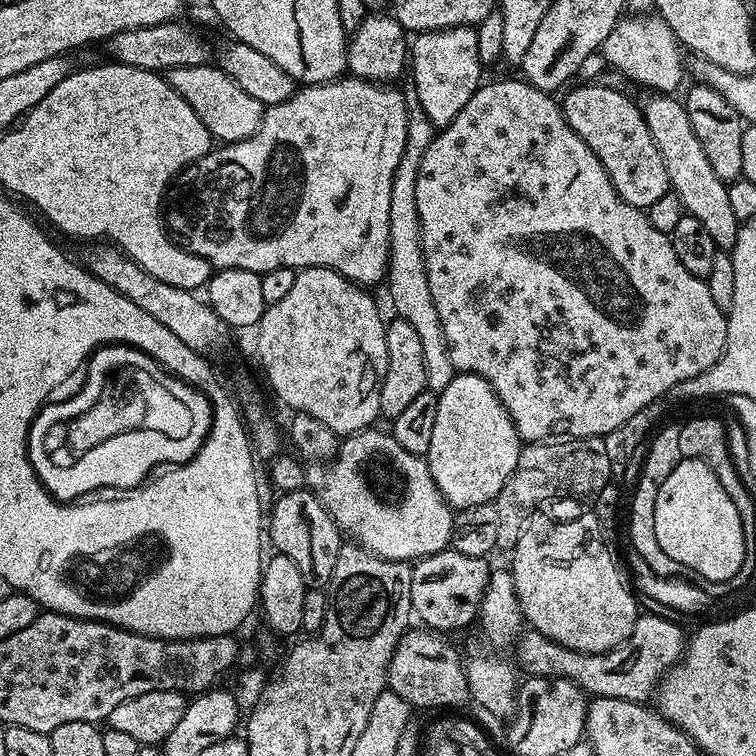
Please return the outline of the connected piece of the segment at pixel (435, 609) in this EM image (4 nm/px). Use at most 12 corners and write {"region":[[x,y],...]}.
{"region":[[450,546],[415,561],[410,602],[436,634],[475,625],[488,563]]}

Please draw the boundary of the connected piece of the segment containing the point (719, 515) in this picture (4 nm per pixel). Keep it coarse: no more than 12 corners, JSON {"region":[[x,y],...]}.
{"region":[[701,460],[654,502],[654,534],[689,573],[728,584],[742,518]]}

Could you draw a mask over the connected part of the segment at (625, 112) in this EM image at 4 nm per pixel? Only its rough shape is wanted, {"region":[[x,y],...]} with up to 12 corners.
{"region":[[599,82],[562,96],[614,190],[648,209],[669,192],[639,103]]}

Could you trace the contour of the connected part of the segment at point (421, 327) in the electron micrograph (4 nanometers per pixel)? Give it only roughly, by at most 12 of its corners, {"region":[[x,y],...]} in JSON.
{"region":[[419,106],[390,186],[388,296],[422,341],[427,391],[458,374],[426,282],[418,166],[434,135]]}

